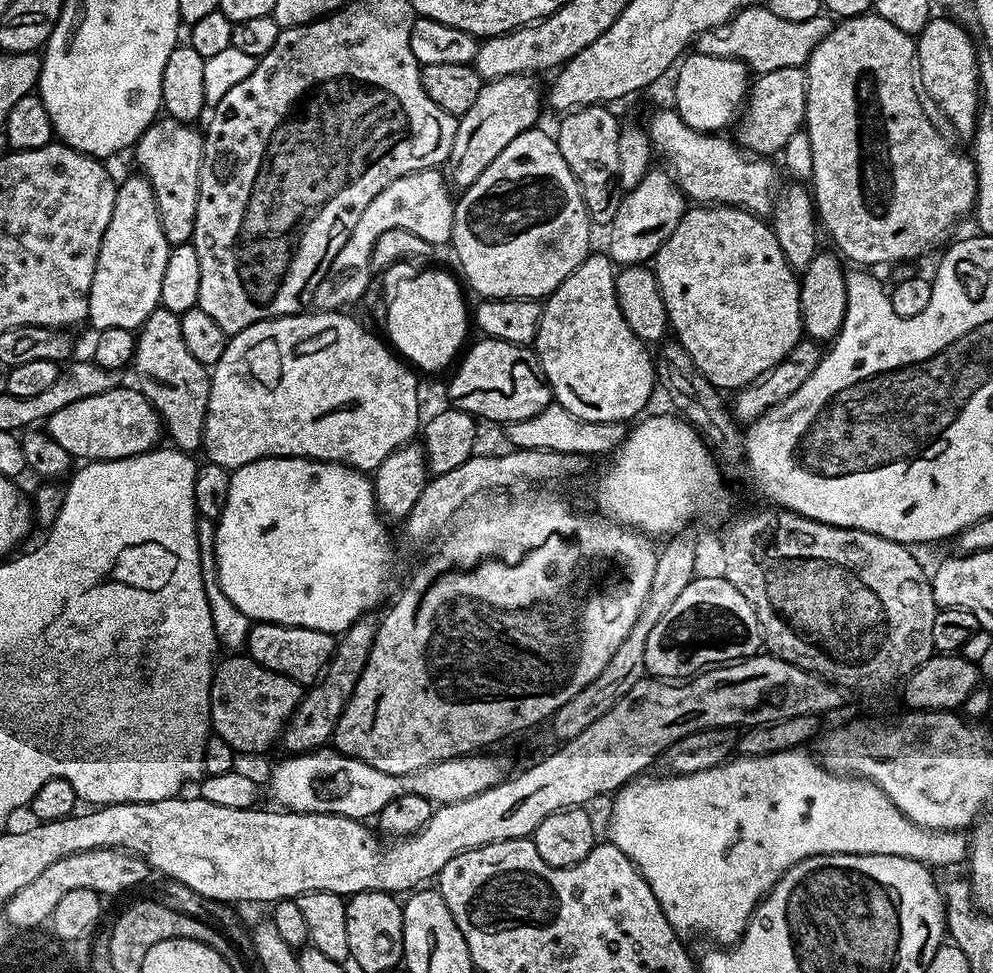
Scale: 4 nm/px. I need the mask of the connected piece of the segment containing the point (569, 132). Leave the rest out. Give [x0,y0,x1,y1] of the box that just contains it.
[554,104,622,226]

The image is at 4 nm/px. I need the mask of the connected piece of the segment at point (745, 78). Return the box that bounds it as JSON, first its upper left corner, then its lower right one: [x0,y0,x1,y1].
[674,54,750,134]

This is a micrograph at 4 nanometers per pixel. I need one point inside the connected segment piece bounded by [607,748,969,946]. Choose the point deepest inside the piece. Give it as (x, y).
(711, 845)

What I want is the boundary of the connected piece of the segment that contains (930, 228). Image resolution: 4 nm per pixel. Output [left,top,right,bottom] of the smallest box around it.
[804,14,976,266]

